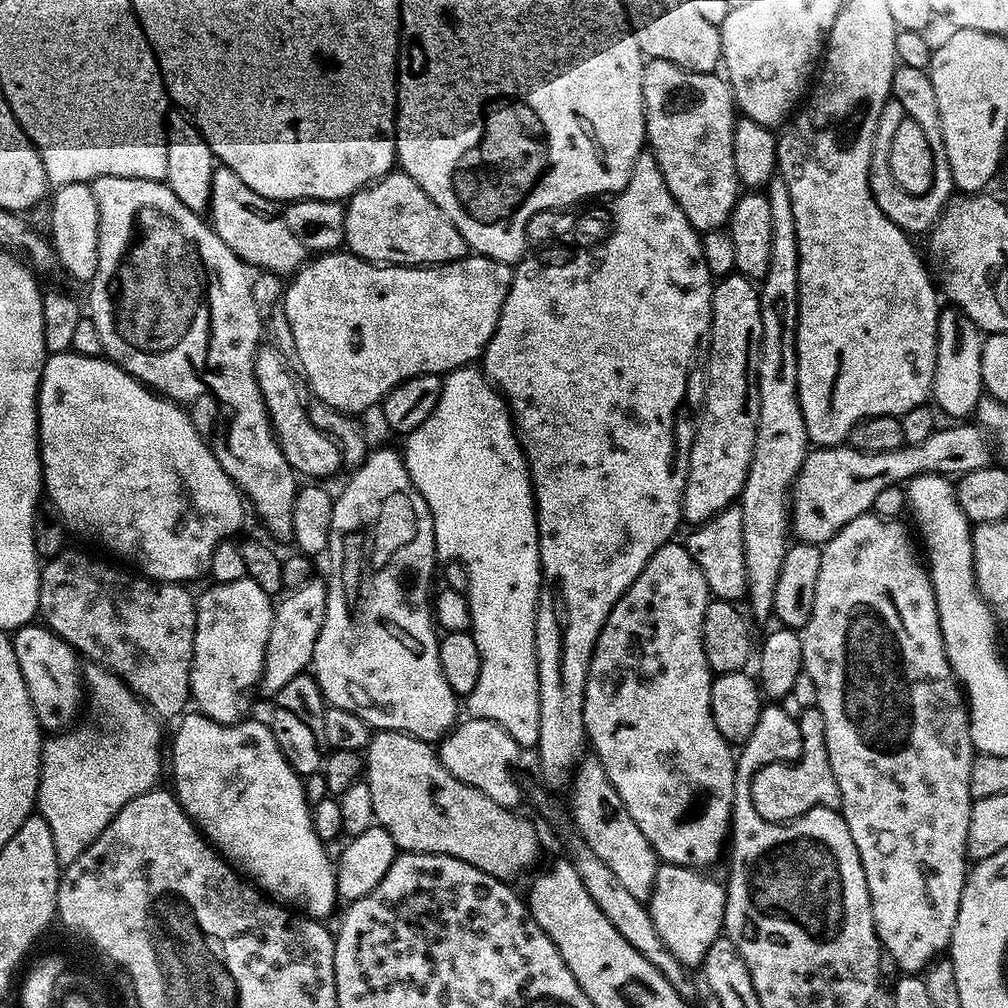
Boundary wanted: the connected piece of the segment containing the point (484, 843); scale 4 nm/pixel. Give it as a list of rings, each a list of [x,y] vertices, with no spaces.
[[[385,728],[373,731],[362,756],[362,768],[366,773],[370,802],[374,802],[375,823],[390,834],[400,852],[453,856],[505,882],[515,881],[519,872],[526,871],[539,858],[540,836],[535,826],[526,817],[519,816],[519,811],[498,806],[498,802],[482,794],[482,790],[454,778],[454,774],[440,764],[437,749],[429,741]]]

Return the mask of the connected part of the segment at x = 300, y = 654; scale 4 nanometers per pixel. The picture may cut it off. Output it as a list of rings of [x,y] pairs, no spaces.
[[[313,578],[310,582],[306,582],[306,586],[288,592],[275,605],[270,626],[270,638],[266,642],[264,669],[258,685],[258,692],[261,692],[262,695],[275,698],[278,690],[282,690],[282,686],[286,686],[286,682],[290,682],[290,678],[303,676],[309,671],[314,646],[318,642],[318,634],[322,630],[322,622],[326,618],[327,601],[327,583],[323,579]]]

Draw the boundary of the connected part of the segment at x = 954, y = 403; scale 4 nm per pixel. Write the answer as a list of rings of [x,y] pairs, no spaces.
[[[944,306],[938,318],[938,334],[936,335],[936,365],[934,366],[934,382],[932,383],[931,399],[936,400],[935,407],[945,412],[948,418],[968,418],[976,411],[982,399],[982,333],[966,314],[962,314],[955,306]]]

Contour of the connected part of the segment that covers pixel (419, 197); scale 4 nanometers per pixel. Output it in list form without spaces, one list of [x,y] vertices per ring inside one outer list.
[[[393,170],[349,196],[344,209],[347,251],[363,260],[379,262],[384,266],[431,266],[449,264],[469,255],[468,243],[462,234],[438,210],[438,206],[402,170]]]

